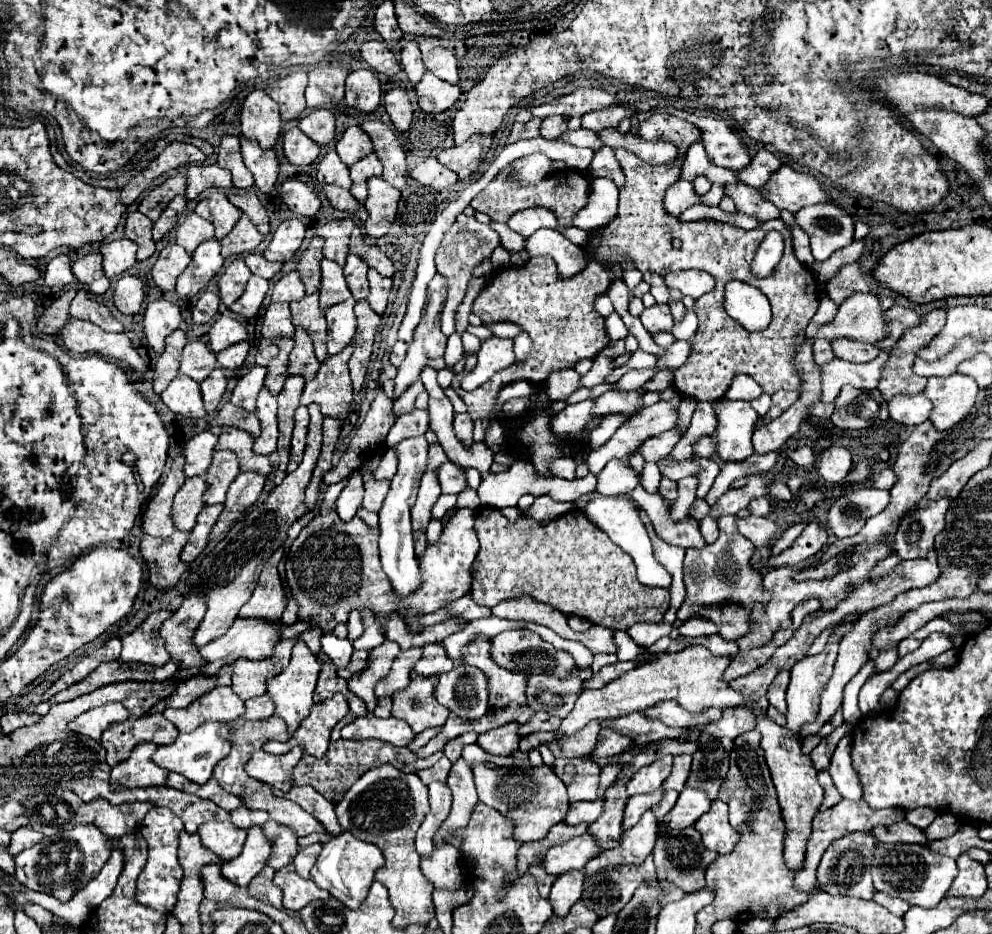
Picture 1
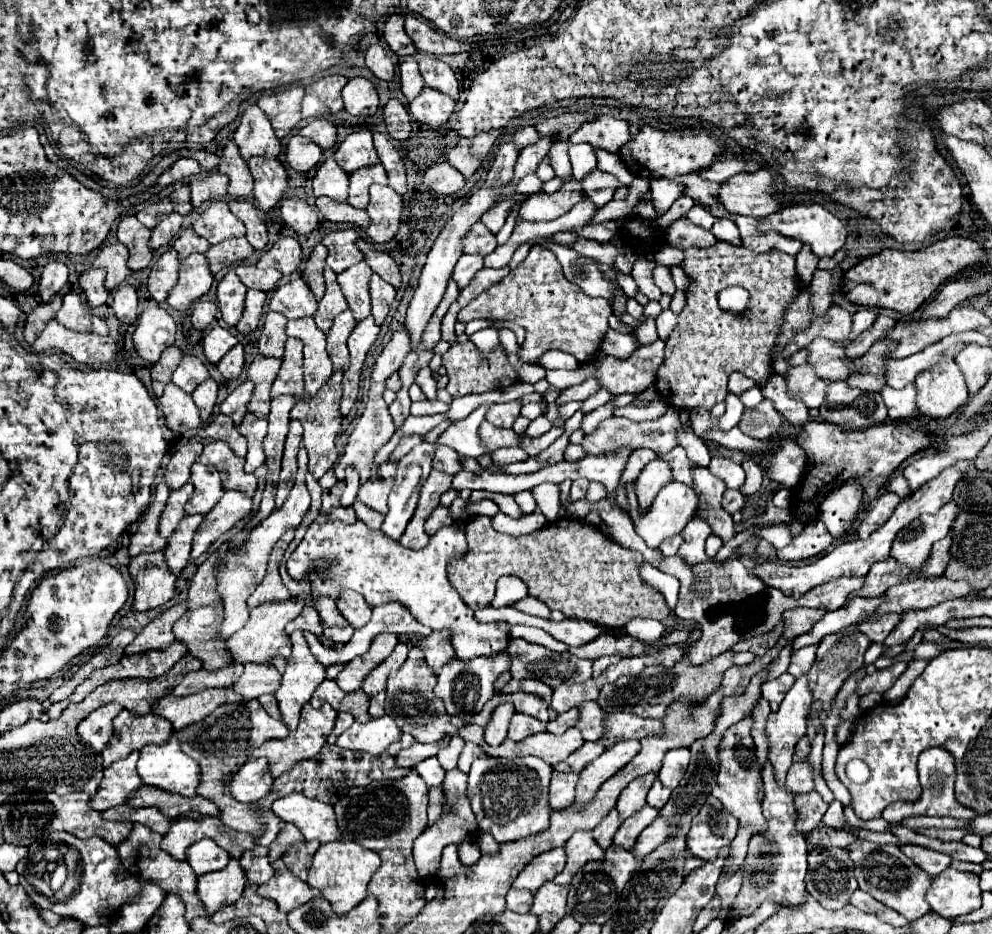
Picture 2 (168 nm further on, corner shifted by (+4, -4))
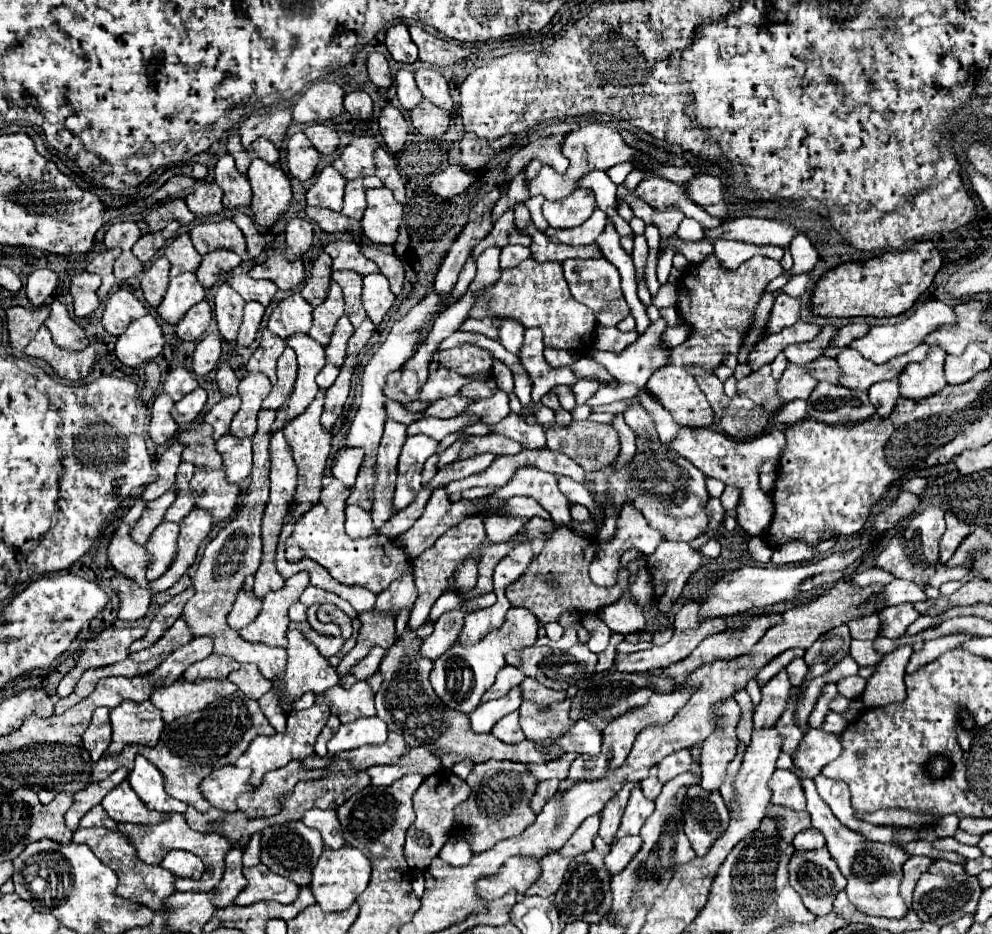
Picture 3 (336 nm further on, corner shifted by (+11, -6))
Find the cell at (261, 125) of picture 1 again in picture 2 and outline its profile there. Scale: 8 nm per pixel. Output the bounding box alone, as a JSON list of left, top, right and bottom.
[234,105,282,161]

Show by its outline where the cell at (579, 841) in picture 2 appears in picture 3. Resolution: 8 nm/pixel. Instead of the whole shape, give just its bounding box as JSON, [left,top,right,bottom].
[525,851,571,897]

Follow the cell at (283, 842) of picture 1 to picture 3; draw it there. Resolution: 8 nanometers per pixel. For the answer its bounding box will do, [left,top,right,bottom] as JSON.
[215,849,247,907]

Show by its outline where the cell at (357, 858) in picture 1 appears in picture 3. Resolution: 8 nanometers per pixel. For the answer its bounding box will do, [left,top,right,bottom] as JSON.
[311,845,371,911]

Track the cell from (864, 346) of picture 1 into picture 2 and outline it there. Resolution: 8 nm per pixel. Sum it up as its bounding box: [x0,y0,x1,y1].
[808,339,852,381]

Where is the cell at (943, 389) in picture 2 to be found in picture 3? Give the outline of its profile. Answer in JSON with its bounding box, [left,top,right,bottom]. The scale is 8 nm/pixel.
[899,347,947,399]

